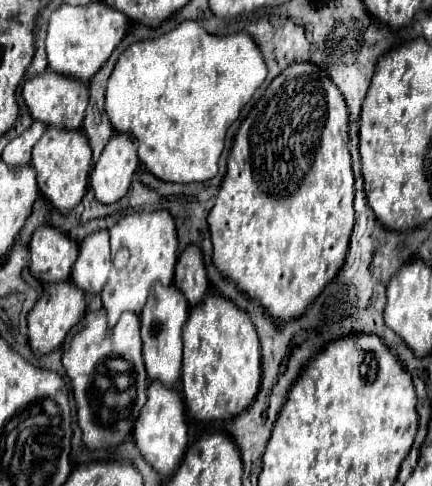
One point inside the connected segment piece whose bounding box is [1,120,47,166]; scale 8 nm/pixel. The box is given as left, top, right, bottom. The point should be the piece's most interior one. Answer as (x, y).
(18, 151)

